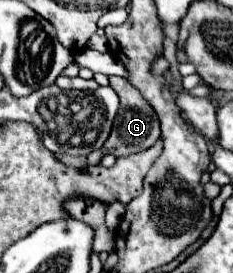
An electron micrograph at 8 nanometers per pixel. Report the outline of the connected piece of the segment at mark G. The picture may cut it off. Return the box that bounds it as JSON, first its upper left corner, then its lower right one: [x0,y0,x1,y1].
[100,76,160,158]

